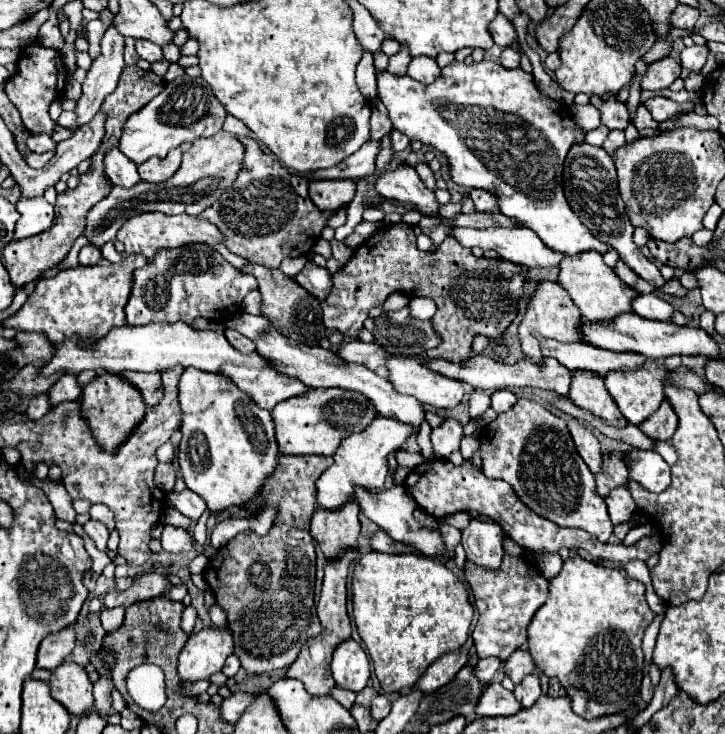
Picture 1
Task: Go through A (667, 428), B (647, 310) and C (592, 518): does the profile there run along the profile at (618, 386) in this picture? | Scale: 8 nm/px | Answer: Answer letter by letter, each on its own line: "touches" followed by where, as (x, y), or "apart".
A: touches (652, 412)
B: apart
C: apart

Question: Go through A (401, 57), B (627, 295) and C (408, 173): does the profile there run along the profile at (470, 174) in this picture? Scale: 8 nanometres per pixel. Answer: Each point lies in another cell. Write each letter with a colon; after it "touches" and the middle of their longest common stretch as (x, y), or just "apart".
A: touches (395, 74)
B: touches (583, 251)
C: apart

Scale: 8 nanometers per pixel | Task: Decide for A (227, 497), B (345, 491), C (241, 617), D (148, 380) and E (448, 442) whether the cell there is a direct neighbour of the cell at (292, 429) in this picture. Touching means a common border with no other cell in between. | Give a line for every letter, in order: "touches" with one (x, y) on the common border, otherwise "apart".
A: touches (274, 432)
B: touches (354, 433)
C: touches (305, 454)
D: apart
E: apart

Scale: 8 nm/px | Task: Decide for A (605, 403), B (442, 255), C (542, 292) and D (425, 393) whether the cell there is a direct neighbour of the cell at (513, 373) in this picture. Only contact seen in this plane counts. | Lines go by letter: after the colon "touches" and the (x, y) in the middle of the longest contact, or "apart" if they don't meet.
A: touches (570, 382)
B: touches (447, 359)
C: touches (532, 360)
D: touches (442, 374)

